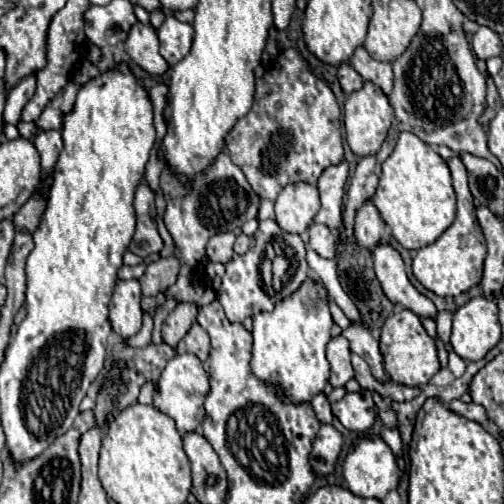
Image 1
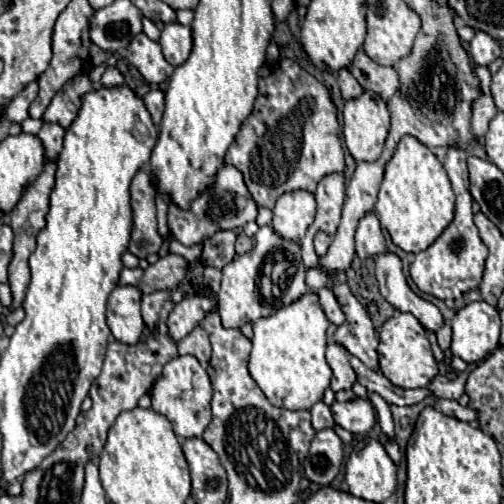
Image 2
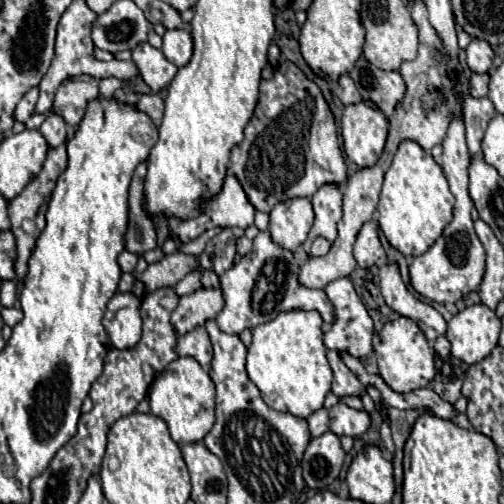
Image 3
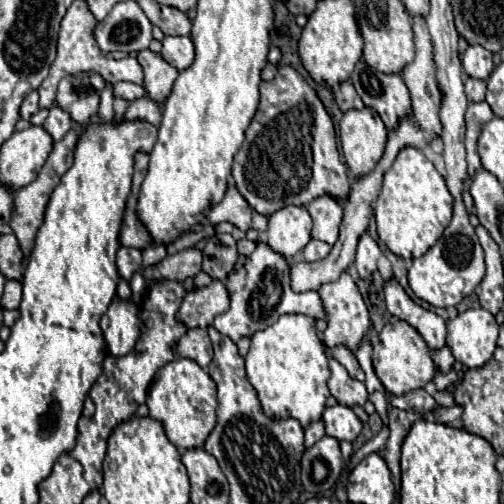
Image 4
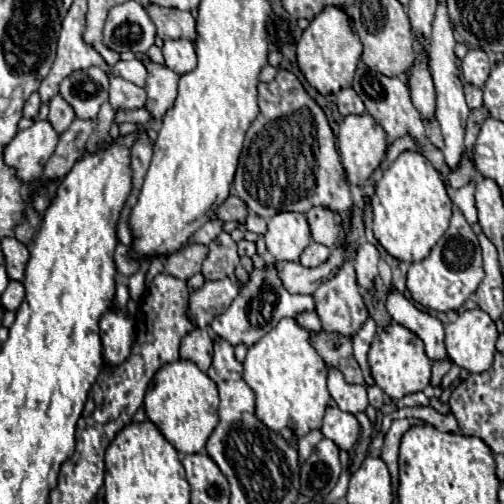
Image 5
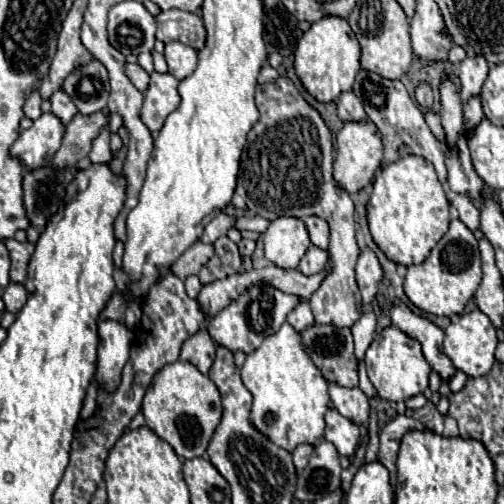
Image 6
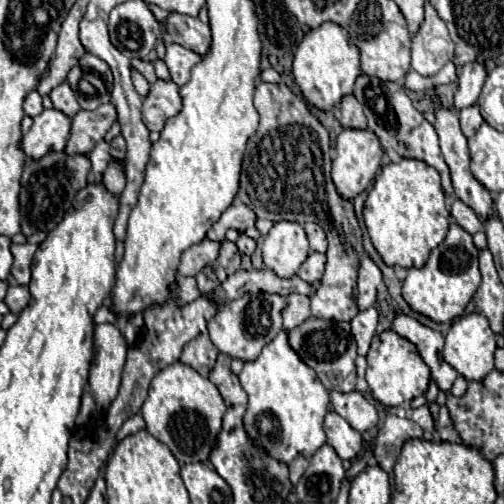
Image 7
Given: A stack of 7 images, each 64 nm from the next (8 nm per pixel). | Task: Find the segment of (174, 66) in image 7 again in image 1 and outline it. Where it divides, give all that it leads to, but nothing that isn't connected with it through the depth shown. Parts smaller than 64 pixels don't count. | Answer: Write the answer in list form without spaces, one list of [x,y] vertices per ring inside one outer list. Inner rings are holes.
[[[172,14],[166,16],[166,20],[158,28],[158,38],[160,38],[160,54],[170,66],[180,62],[190,52],[192,36],[194,30],[190,24],[176,20]]]

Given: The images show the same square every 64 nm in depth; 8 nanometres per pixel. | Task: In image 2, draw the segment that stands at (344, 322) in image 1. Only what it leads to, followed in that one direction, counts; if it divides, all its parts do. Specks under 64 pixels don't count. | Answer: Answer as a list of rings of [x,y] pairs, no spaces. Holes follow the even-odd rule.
[[[320,288],[320,290],[318,290],[318,296],[320,296],[320,304],[322,304],[322,308],[324,308],[328,320],[330,320],[332,324],[336,324],[336,326],[344,324],[344,322],[346,322],[346,316],[344,316],[344,312],[342,312],[342,308],[340,308],[336,296],[334,296],[328,288]]]

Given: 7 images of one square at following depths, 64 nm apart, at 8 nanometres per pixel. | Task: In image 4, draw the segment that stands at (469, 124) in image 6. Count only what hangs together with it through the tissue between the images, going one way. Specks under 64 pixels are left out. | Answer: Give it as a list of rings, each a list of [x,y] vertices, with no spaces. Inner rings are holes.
[[[466,78],[464,80],[464,90],[468,100],[472,102],[482,102],[486,96],[486,80],[478,80],[478,78]]]

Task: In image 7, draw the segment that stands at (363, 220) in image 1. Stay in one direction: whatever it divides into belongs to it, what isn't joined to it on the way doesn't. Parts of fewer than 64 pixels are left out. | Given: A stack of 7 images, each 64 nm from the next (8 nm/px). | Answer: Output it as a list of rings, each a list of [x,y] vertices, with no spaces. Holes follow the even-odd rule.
[[[368,254],[362,256],[358,268],[358,308],[366,310],[376,302],[376,286],[382,282],[380,268],[372,262]]]

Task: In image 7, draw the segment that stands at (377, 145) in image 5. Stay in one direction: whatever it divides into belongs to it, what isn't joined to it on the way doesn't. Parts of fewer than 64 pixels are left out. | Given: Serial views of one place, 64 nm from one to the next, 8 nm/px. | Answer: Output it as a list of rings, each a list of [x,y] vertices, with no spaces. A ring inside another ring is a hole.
[[[344,128],[336,138],[336,158],[332,162],[332,180],[338,188],[338,192],[348,200],[352,200],[360,192],[364,192],[380,168],[382,154],[384,154],[382,144],[372,130],[368,130],[368,128],[366,130]]]

